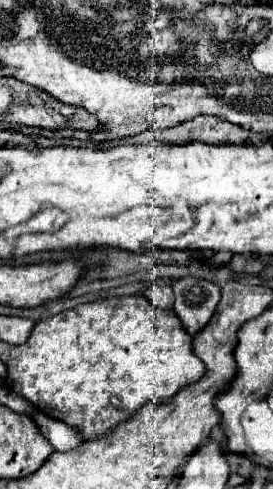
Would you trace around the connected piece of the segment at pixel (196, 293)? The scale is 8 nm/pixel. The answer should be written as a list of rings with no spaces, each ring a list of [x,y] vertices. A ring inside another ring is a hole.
[[[182,277],[174,285],[174,311],[180,317],[184,329],[190,335],[196,335],[214,315],[214,309],[220,301],[220,287],[208,279],[200,277]]]

